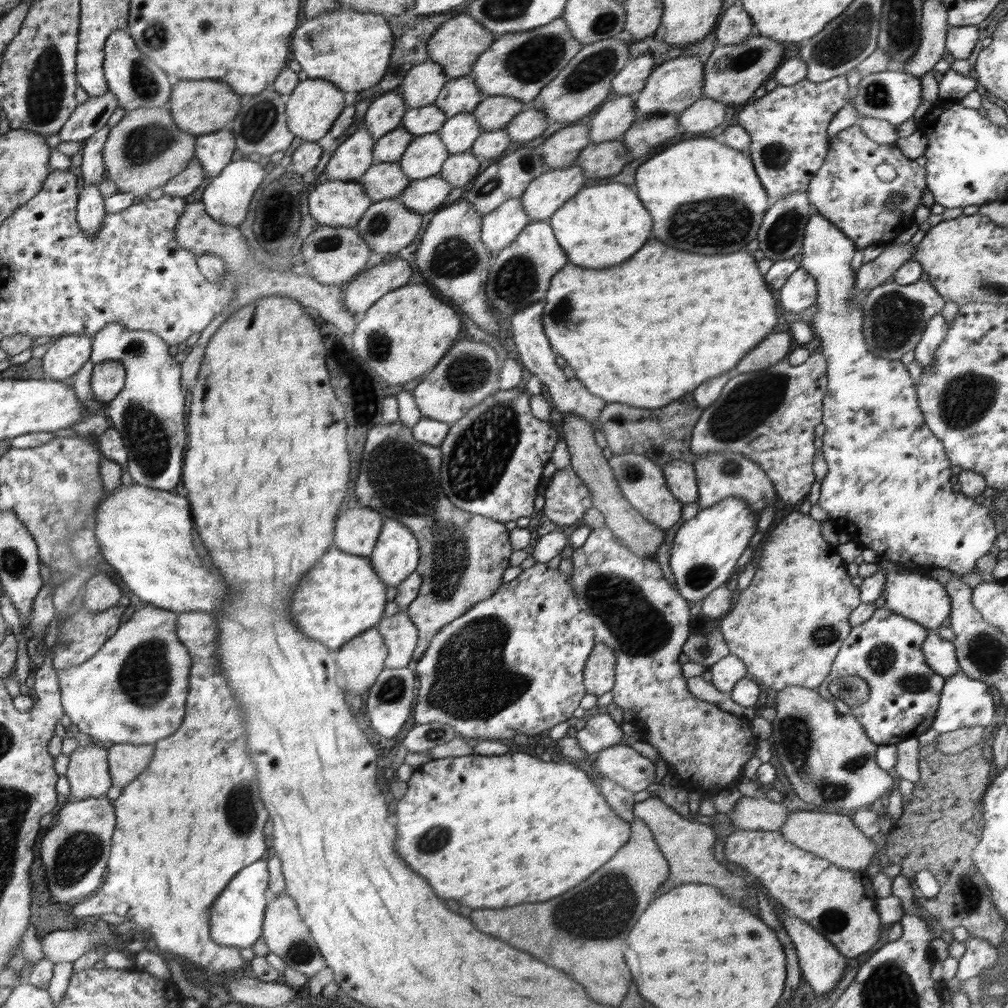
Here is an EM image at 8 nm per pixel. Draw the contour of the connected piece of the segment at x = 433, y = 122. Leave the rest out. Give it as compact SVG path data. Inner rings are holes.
M435 104L414 108L405 113L401 126L410 131L412 136L422 136L425 134L436 133L447 121L447 116L438 110Z

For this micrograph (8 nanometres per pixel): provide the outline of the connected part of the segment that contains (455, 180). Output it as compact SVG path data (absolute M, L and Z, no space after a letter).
M470 150L450 155L442 165L440 177L450 186L463 187L478 176L480 162Z

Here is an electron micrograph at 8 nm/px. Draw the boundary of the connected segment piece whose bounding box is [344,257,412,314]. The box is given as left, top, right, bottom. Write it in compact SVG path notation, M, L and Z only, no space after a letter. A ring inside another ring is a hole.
M400 257L374 265L347 285L345 307L354 314L366 312L381 296L404 287L411 274L409 262Z

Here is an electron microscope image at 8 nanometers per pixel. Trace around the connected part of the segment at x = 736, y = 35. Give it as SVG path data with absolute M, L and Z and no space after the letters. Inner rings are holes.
M734 3L724 14L719 16L716 26L716 41L722 45L732 46L744 42L752 32L752 20L742 6Z

